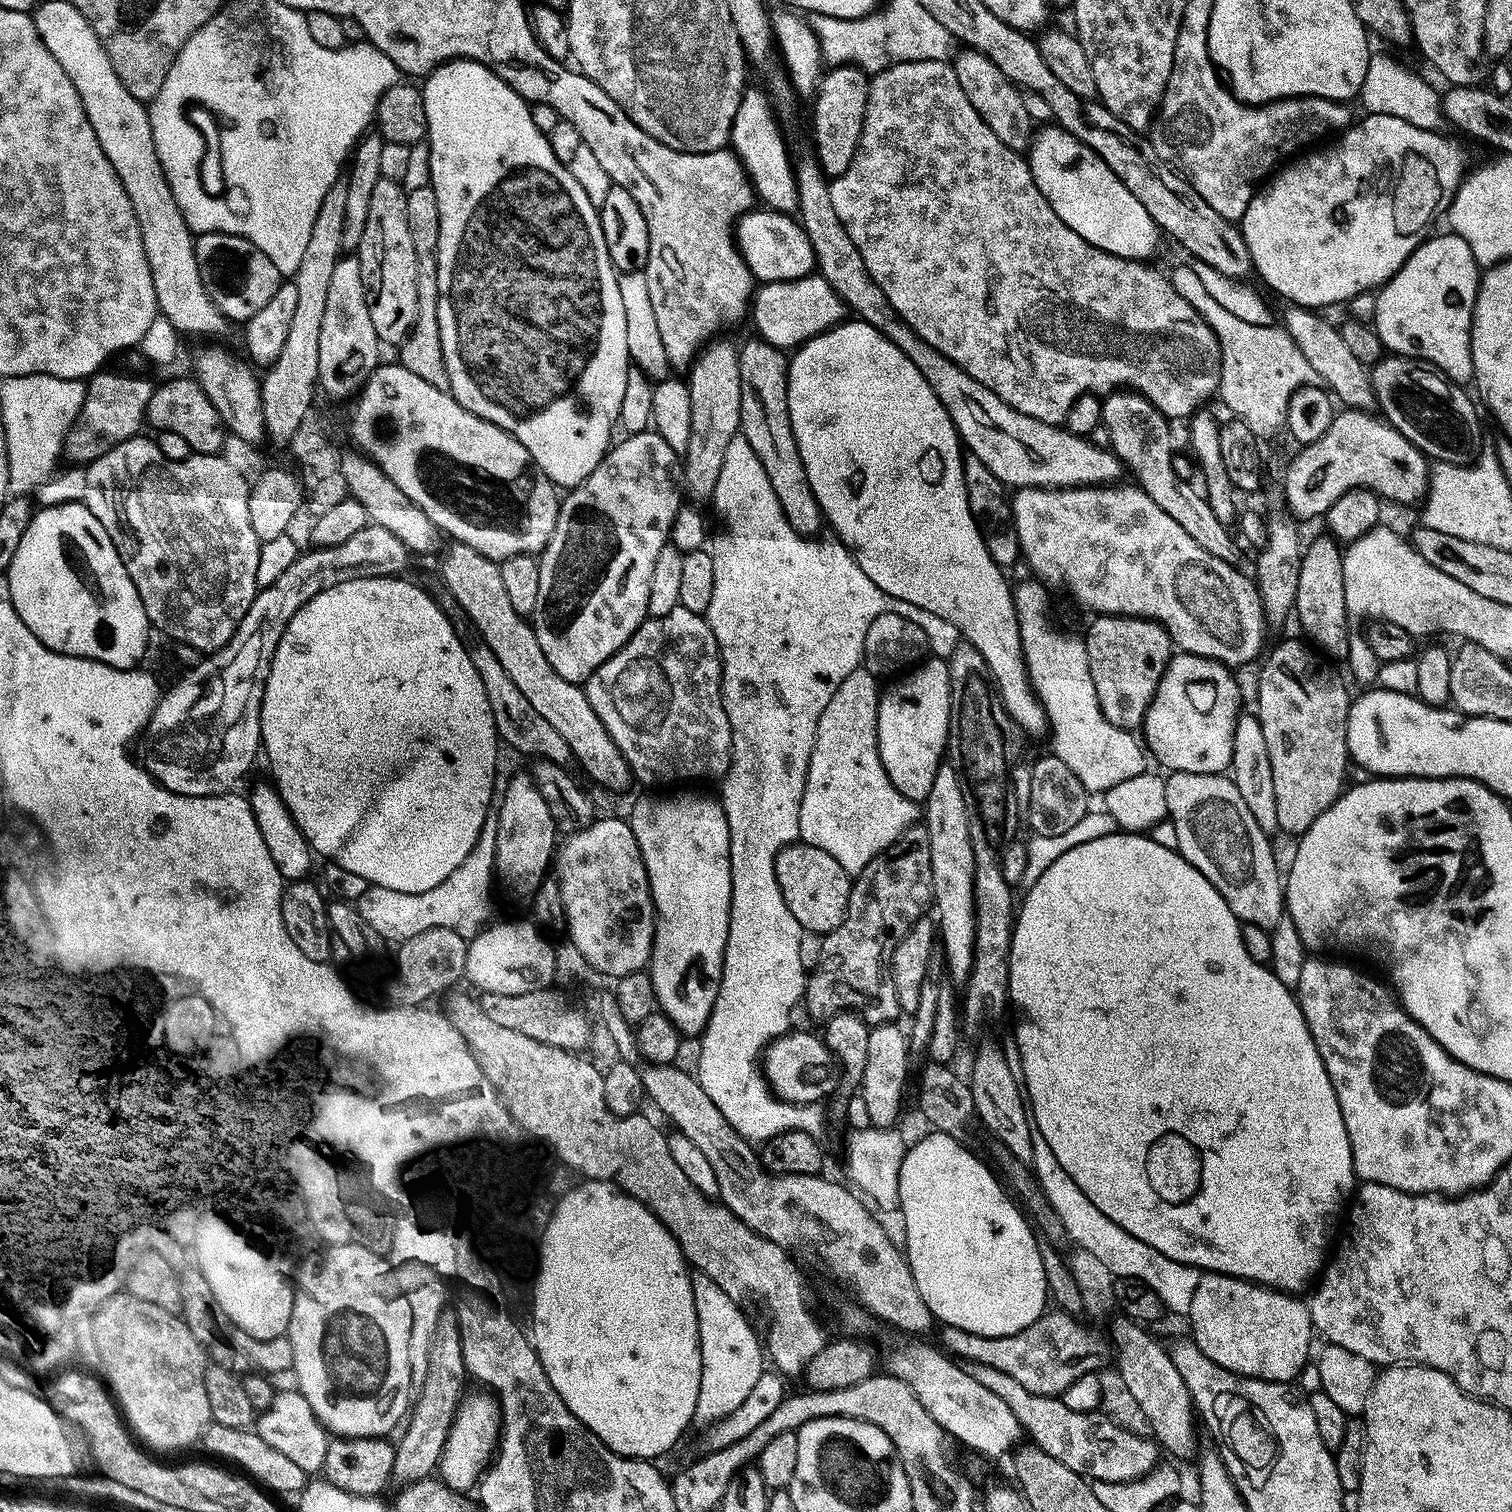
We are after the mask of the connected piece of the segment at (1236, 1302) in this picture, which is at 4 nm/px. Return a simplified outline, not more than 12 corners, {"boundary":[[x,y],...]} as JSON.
{"boundary":[[1201,1275],[1191,1339],[1222,1372],[1292,1384],[1303,1299]]}

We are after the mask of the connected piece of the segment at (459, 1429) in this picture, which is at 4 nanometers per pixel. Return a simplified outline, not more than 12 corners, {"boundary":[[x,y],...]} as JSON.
{"boundary":[[465,1395],[450,1420],[438,1476],[461,1494],[498,1452],[501,1407]]}

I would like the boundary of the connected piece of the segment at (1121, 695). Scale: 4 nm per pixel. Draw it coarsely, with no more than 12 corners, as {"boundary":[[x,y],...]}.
{"boundary":[[1096,616],[1083,641],[1102,714],[1133,734],[1174,655],[1159,622]]}

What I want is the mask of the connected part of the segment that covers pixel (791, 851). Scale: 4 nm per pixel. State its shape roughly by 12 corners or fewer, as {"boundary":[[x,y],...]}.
{"boundary":[[803,842],[776,856],[786,906],[805,933],[848,918],[854,880]]}

